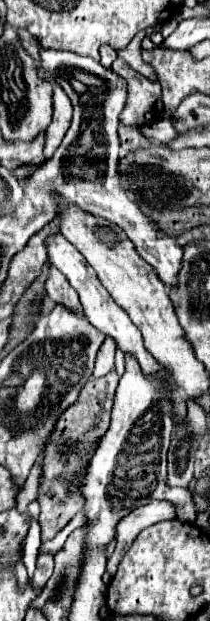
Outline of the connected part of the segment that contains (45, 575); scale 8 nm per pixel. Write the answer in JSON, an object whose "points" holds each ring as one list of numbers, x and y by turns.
{"points":[[38,552,36,572,34,572,34,576,32,576,32,584,34,584,34,586,42,586,42,584,50,578,52,568,54,568,54,556,52,556,52,554,46,554,46,552]]}

